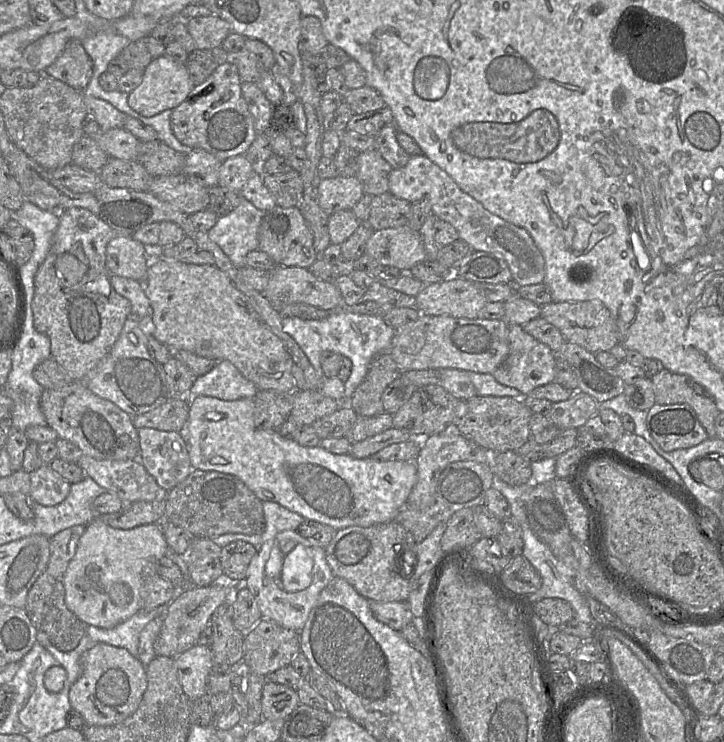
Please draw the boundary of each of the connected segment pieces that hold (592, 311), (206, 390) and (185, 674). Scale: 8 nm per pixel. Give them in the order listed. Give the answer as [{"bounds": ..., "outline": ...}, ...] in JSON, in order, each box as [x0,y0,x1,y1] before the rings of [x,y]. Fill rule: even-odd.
[{"bounds":[540,300,618,353],"outline":[[[599,300],[550,302],[541,306],[540,317],[554,325],[564,339],[592,353],[608,352],[618,344],[616,325],[608,308]]]},{"bounds":[185,360,258,404],"outline":[[[221,360],[206,374],[198,376],[185,400],[190,404],[198,396],[224,401],[254,398],[258,388],[229,361]]]},{"bounds":[175,644,214,700],"outline":[[[195,644],[175,657],[177,673],[188,700],[208,696],[207,678],[214,667],[210,647]]]}]

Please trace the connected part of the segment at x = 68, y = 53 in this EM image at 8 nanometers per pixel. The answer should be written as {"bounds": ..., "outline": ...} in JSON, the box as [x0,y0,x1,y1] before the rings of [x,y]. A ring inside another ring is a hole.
{"bounds":[42,39,93,92],"outline":[[[71,39],[60,56],[42,74],[83,92],[92,78],[93,62],[81,40]]]}

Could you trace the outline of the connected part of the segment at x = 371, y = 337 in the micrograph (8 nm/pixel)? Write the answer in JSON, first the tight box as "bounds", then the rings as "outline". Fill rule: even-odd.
{"bounds":[282,309,395,404],"outline":[[[340,309],[332,311],[328,317],[321,320],[282,317],[282,330],[298,344],[321,380],[324,378],[321,368],[323,352],[335,352],[351,361],[351,374],[344,382],[345,401],[343,404],[348,404],[356,388],[365,379],[373,358],[382,352],[389,351],[395,331],[381,317],[356,314]]]}

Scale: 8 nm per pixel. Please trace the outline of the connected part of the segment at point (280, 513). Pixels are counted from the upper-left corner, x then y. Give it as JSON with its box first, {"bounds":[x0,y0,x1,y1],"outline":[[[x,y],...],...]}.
{"bounds":[211,501,306,550],"outline":[[[269,501],[262,502],[263,513],[266,520],[266,529],[260,535],[224,534],[211,538],[219,547],[224,547],[231,542],[244,541],[250,543],[257,550],[268,540],[274,539],[277,534],[285,530],[297,530],[306,519],[301,515],[291,512],[283,506]]]}

